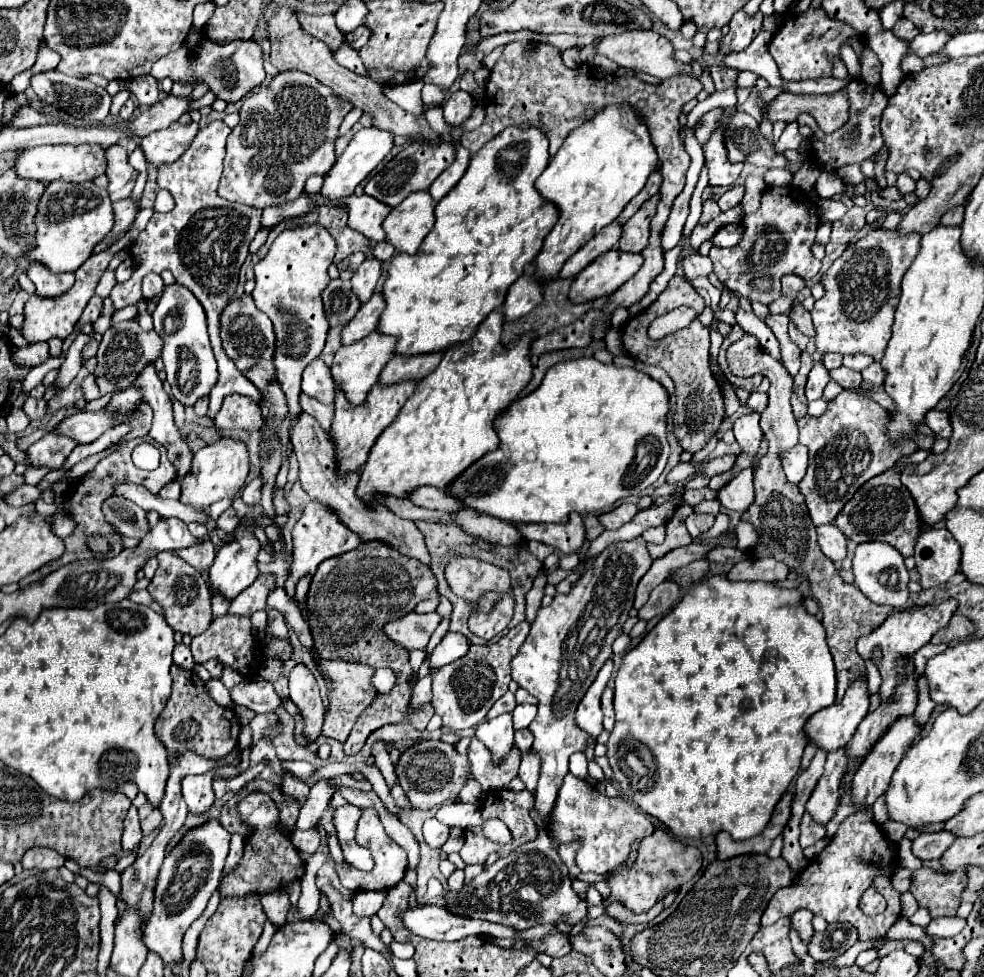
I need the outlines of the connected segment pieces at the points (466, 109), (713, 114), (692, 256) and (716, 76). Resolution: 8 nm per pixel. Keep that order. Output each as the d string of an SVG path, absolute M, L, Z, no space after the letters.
M453 91L443 103L443 111L445 111L447 125L459 127L471 117L473 97L469 93L465 93L465 91Z
M717 107L699 119L695 130L695 137L701 146L708 141L713 131L718 127L718 122L722 117L723 109L722 107Z
M685 253L681 257L681 265L683 265L683 271L685 271L685 277L697 277L697 275L703 275L707 277L711 271L713 271L713 263L709 257L701 255L701 253Z
M713 65L709 71L711 71L711 77L715 81L715 89L717 91L731 87L735 83L735 79L737 79L737 71L727 69L727 67L721 67L721 65Z

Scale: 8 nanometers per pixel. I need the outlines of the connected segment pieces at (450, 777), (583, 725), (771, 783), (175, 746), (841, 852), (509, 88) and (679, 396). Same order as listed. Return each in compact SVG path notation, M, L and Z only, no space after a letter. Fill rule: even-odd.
M421 741L401 753L399 765L395 769L397 783L403 787L409 803L415 809L433 809L447 799L457 799L461 787L467 783L471 771L471 761L467 755L459 755L453 745L441 741Z
M609 659L609 663L605 663L605 667L599 671L597 679L593 681L593 685L589 687L589 691L585 693L585 697L581 699L581 703L575 711L575 725L593 739L597 739L603 731L603 725L601 725L603 713L601 713L599 699L601 699L601 693L607 685L609 677L611 677L611 669L613 669L613 663Z
M713 575L695 587L691 587L673 611L669 611L645 637L643 641L623 655L621 667L615 675L615 729L607 741L607 759L615 773L623 795L637 803L645 813L665 823L677 839L699 839L727 831L733 839L743 841L757 835L769 821L775 803L787 791L793 777L799 773L801 755L805 743L801 743L801 727L813 713L833 705L835 701L835 667L825 641L825 629L817 617L809 615L803 607L803 595L799 589L783 589L775 583L747 583L729 581L727 575Z
M177 665L171 667L173 677L173 693L155 723L155 735L167 749L167 753L175 759L185 751L193 751L205 759L221 759L237 749L237 737L241 725L235 713L229 709L229 717L225 717L227 709L219 707L207 693L205 683L199 681L195 671L181 669Z
M855 811L841 825L831 843L811 859L811 863L795 877L795 883L777 891L765 909L761 925L771 925L781 917L791 917L797 909L809 909L815 915L821 915L827 923L845 921L857 929L859 941L879 941L885 939L889 927L901 917L899 893L891 887L891 871L897 863L897 855L893 843L883 835L879 825L873 821L873 815L865 815L865 811ZM877 871L885 871L877 875ZM875 887L885 899L887 909L881 915L867 917L859 909L859 899L865 889Z
M513 41L513 43L505 45L503 55L495 63L495 67L491 71L491 79L485 87L483 103L485 103L487 117L485 117L485 121L479 129L461 133L459 143L463 147L467 147L471 153L477 153L487 141L497 137L507 127L521 127L521 129L537 127L549 139L549 155L555 155L557 149L559 149L559 143L575 127L579 127L585 121L593 119L597 115L597 111L601 111L609 105L629 105L641 119L645 119L651 141L653 141L655 151L659 155L657 171L663 177L661 189L659 189L661 199L657 203L657 213L651 219L649 243L641 251L643 265L601 307L603 315L607 315L607 319L611 319L617 307L629 309L631 305L639 303L647 295L651 281L663 271L663 253L665 251L661 247L661 233L665 229L665 223L667 223L667 217L669 217L669 211L671 211L671 205L673 205L675 197L685 187L685 173L689 169L689 155L685 153L683 141L679 137L679 133L681 133L679 131L681 129L679 115L681 115L681 107L687 101L695 99L697 93L703 89L703 85L695 77L689 77L689 75L665 79L661 85L649 85L649 83L643 83L637 77L621 79L617 75L601 73L595 65L587 65L587 63L579 65L577 69L569 69L561 61L561 53L559 53L557 47L537 43L535 51L531 55L527 55L525 53L527 45L529 45L529 41Z
M673 277L669 281L669 287L659 295L659 299L651 307L647 307L641 315L627 321L623 325L621 333L623 333L625 351L633 359L639 359L649 365L659 365L673 379L673 383L675 383L675 415L673 415L675 429L673 429L673 433L677 435L677 439L685 451L697 453L707 445L709 437L713 433L717 433L717 429L723 421L723 413L725 413L719 383L715 381L711 367L709 367L709 329L699 319L693 319L689 327L679 329L663 339L655 341L655 339L649 339L649 335L647 335L647 327L653 319L657 319L659 315L665 315L681 305L693 307L697 313L703 313L703 309L705 309L701 295L697 295L697 291L687 283L687 279Z

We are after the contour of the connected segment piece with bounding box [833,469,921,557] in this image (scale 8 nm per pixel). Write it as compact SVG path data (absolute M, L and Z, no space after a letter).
M889 469L869 483L865 483L851 501L845 503L837 519L833 521L847 539L855 543L867 543L867 541L883 541L895 547L903 557L913 555L913 547L917 537L921 535L921 521L913 503L913 497L905 489L905 485L899 481L899 473L895 469Z

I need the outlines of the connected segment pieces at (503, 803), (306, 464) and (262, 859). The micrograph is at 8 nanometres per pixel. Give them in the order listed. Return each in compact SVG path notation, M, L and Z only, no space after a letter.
M509 789L497 791L497 795L485 795L483 801L483 819L497 817L501 819L513 835L513 847L529 843L537 837L537 827L529 815L533 807L533 797L529 791L513 793Z
M301 413L301 419L297 421L297 427L291 431L291 441L293 441L297 461L299 461L301 487L309 493L309 497L313 501L331 509L347 529L351 529L353 533L359 535L359 539L363 543L381 541L387 547L429 565L429 551L425 547L423 533L415 527L413 521L397 517L385 505L383 507L379 507L379 505L369 507L365 503L359 503L359 499L355 497L355 487L357 487L359 475L349 475L349 479L337 479L337 473L333 471L333 445L327 439L327 433L317 423L317 419Z
M251 793L239 803L239 813L251 825L253 831L245 839L245 855L243 855L239 867L223 879L221 895L223 897L227 897L227 895L241 897L241 895L249 895L249 891L263 893L269 889L281 889L281 887L289 885L291 881L303 877L303 873L305 873L303 859L299 857L299 851L293 847L289 837L277 827L279 809L271 801L271 797L265 793Z

